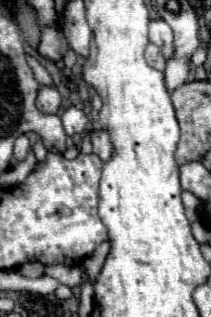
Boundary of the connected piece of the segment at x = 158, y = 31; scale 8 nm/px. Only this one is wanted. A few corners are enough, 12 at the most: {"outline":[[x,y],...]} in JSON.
{"outline":[[161,19],[151,21],[149,39],[173,55],[173,31]]}

